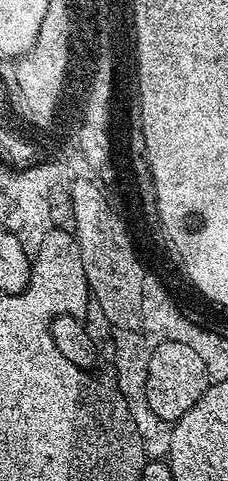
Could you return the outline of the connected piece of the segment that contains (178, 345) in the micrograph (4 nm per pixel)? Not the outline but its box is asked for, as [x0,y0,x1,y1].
[145,341,211,420]

